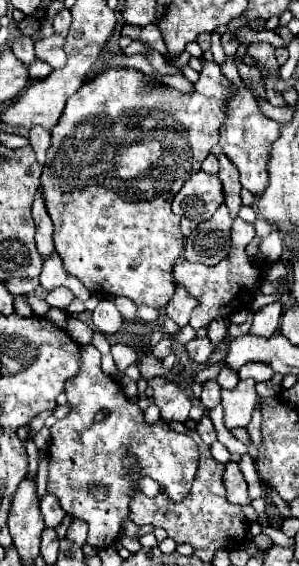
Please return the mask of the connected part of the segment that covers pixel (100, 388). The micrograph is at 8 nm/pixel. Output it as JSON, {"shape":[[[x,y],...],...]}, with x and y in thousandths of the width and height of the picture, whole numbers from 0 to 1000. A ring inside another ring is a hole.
{"shape":[[[311,610],[278,613],[278,648],[251,670],[224,673],[217,698],[237,726],[224,730],[217,740],[191,740],[191,747],[171,754],[171,783],[157,793],[157,807],[164,807],[157,871],[197,882],[224,910],[291,920],[298,928],[291,959],[304,966],[324,970],[371,966],[405,945],[411,917],[431,910],[431,878],[452,864],[452,843],[418,839],[405,829],[405,814],[418,804],[445,800],[472,830],[492,830],[492,839],[512,843],[572,885],[599,889],[632,875],[659,832],[659,814],[666,814],[666,793],[652,779],[625,769],[572,761],[545,744],[525,744],[505,754],[485,751],[472,723],[418,701],[418,694],[405,691],[385,670],[371,670],[338,655],[338,624]]]}

